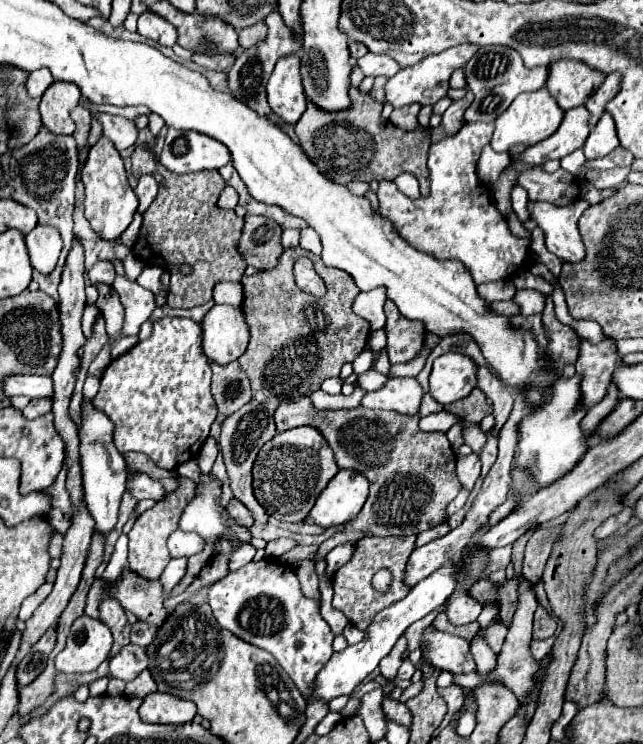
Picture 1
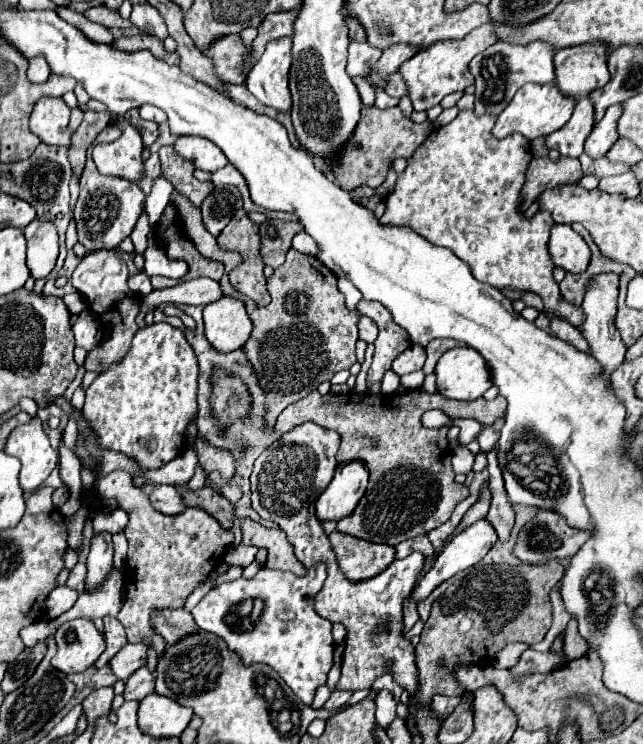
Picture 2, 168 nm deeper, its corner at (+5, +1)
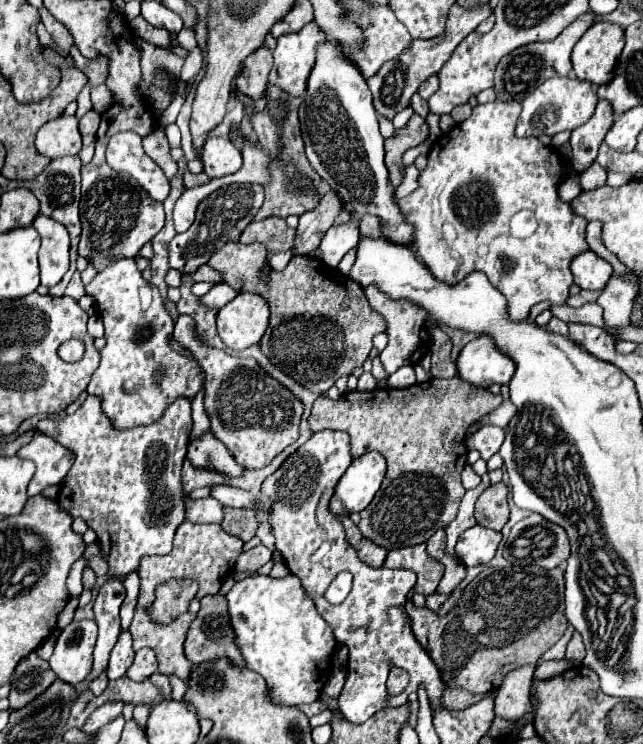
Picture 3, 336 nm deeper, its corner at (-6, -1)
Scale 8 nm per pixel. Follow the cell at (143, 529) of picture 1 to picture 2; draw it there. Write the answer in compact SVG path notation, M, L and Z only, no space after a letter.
M115 470L107 476L97 478L94 485L96 495L101 499L113 498L118 502L118 508L128 512L128 524L124 528L124 534L128 538L128 570L126 570L126 582L124 582L124 606L118 612L120 624L126 628L128 642L142 642L156 650L156 654L164 654L166 642L164 638L152 628L152 614L164 608L180 608L184 606L186 598L192 594L192 590L210 574L214 572L226 554L226 550L234 544L234 534L226 532L200 508L188 508L188 512L182 512L180 516L164 516L156 512L150 504L150 498L132 486L130 476L124 470Z

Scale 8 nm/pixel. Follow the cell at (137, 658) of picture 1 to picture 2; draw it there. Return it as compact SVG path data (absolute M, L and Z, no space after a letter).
M126 644L110 662L112 672L120 678L126 680L130 674L134 674L138 668L146 664L146 652L148 648L144 644Z

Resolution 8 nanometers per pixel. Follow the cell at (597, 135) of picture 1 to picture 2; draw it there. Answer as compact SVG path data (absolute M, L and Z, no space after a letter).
M612 106L608 108L608 112L604 114L604 118L594 124L594 130L590 132L588 140L586 140L586 152L590 156L606 156L606 152L612 148L612 144L618 140L618 118L622 116L622 106Z

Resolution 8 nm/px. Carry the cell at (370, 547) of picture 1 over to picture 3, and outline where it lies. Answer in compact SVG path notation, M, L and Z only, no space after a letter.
M343 516L341 522L343 522L343 528L345 528L347 542L357 550L359 558L361 558L367 566L371 566L371 568L379 568L379 566L383 566L383 562L385 562L385 558L387 558L389 552L387 552L385 548L373 544L371 540L363 538L363 534L359 532L359 528L357 528L347 516Z

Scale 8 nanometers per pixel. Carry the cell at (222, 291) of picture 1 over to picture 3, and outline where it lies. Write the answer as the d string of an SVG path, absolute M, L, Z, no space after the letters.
M219 282L219 284L215 284L207 294L203 294L203 296L199 296L199 302L203 304L203 306L207 306L207 308L223 308L227 302L231 302L233 298L237 296L237 292L231 288L231 286L227 286L225 282Z

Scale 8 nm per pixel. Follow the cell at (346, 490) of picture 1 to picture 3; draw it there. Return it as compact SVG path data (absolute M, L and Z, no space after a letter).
M367 452L353 460L339 480L331 498L331 512L335 516L361 512L375 496L385 476L385 458L379 452Z

